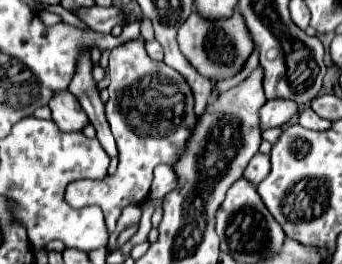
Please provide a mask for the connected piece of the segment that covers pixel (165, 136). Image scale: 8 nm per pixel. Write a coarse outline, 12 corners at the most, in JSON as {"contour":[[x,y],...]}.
{"contour":[[143,39],[109,55],[113,175],[71,181],[109,233],[195,127],[183,75]]}

